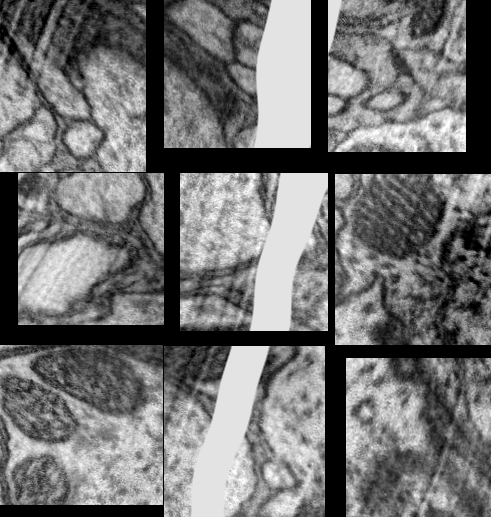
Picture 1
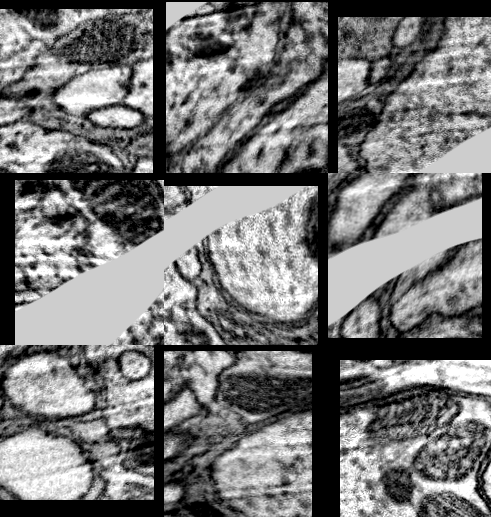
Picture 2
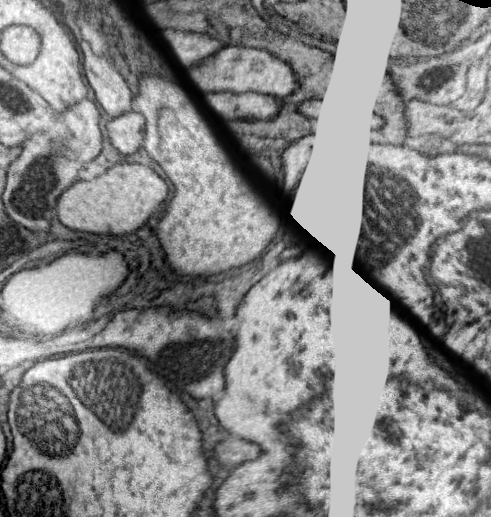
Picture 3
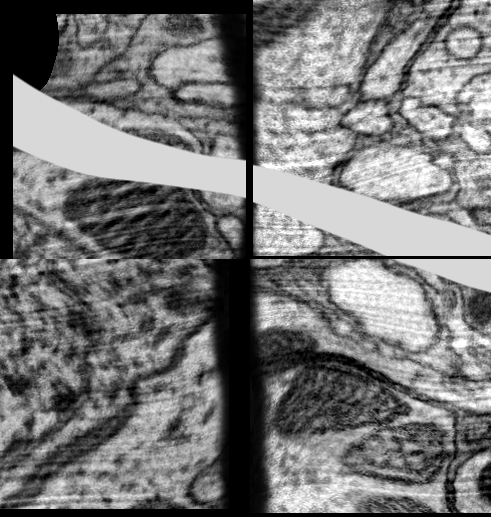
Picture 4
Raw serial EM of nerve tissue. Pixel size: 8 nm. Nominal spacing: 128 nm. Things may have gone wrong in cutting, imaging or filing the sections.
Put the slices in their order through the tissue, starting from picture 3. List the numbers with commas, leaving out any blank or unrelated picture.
3, 1, 4, 2

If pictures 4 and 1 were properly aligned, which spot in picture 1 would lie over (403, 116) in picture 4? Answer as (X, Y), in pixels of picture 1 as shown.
(53, 129)

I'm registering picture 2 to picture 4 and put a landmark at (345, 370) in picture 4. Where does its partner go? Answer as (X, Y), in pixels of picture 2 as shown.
(405, 396)

